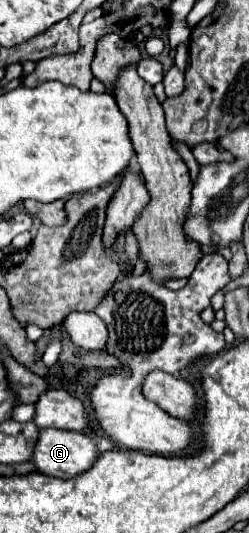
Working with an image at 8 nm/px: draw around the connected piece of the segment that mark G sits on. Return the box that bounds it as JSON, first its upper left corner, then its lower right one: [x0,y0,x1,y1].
[32,428,98,478]

